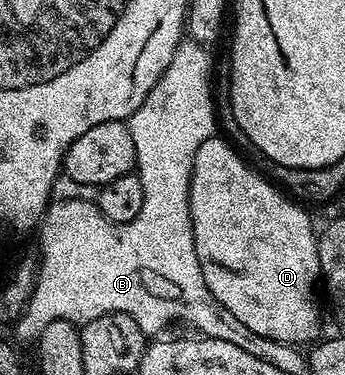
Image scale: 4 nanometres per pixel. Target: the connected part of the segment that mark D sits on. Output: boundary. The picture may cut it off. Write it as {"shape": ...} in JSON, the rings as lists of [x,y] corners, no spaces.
{"shape":[[[219,139],[201,142],[197,158],[193,158],[189,186],[193,238],[197,258],[201,262],[201,274],[205,274],[205,286],[209,286],[213,298],[217,298],[217,302],[221,302],[221,306],[225,306],[233,318],[249,326],[253,334],[261,334],[261,338],[273,338],[273,342],[310,345],[321,336],[319,300],[315,297],[315,284],[317,288],[321,280],[317,228],[311,225],[306,207],[280,191],[270,179],[267,181],[253,169],[247,168],[246,162],[225,141]]]}

